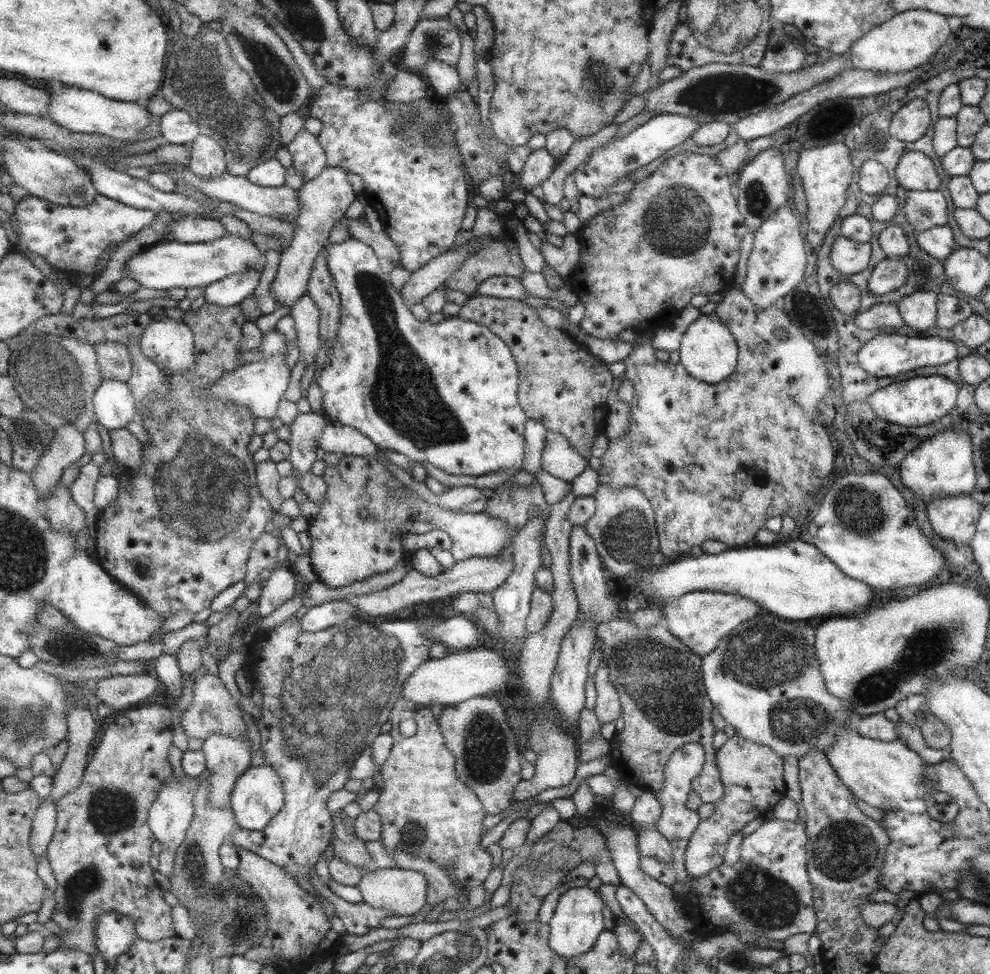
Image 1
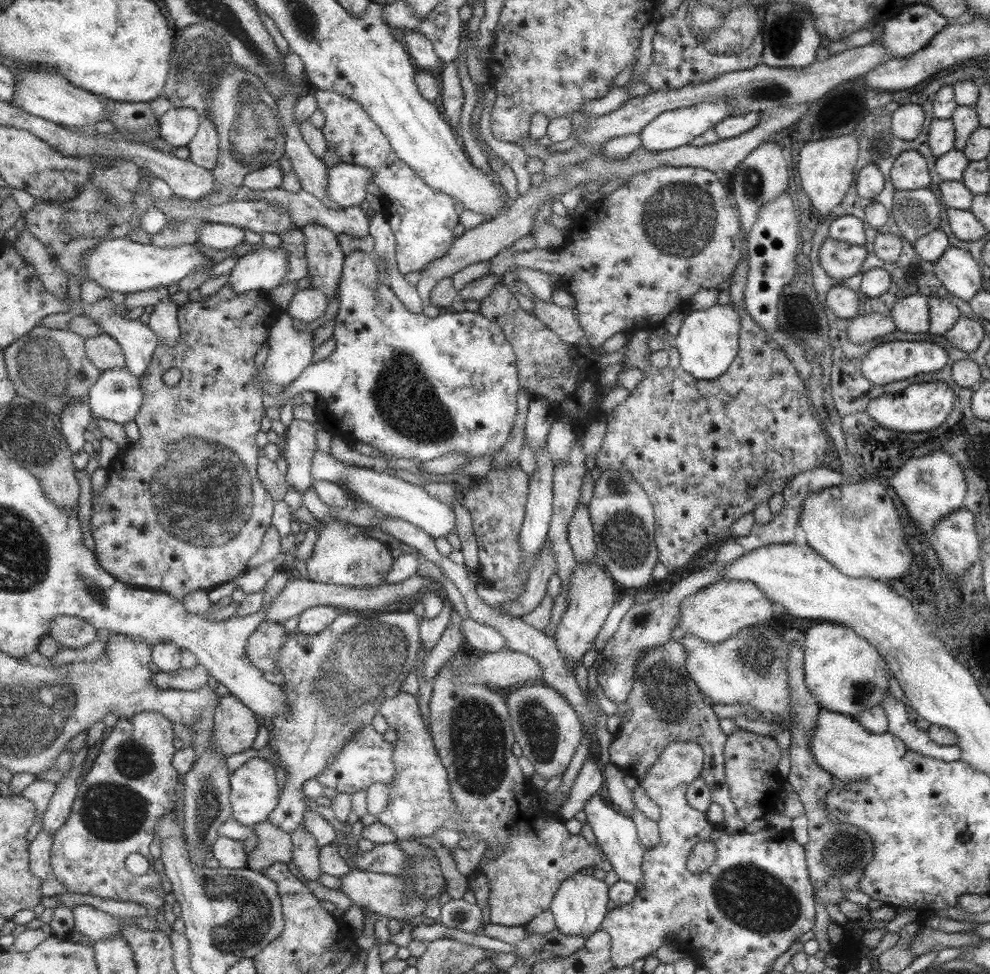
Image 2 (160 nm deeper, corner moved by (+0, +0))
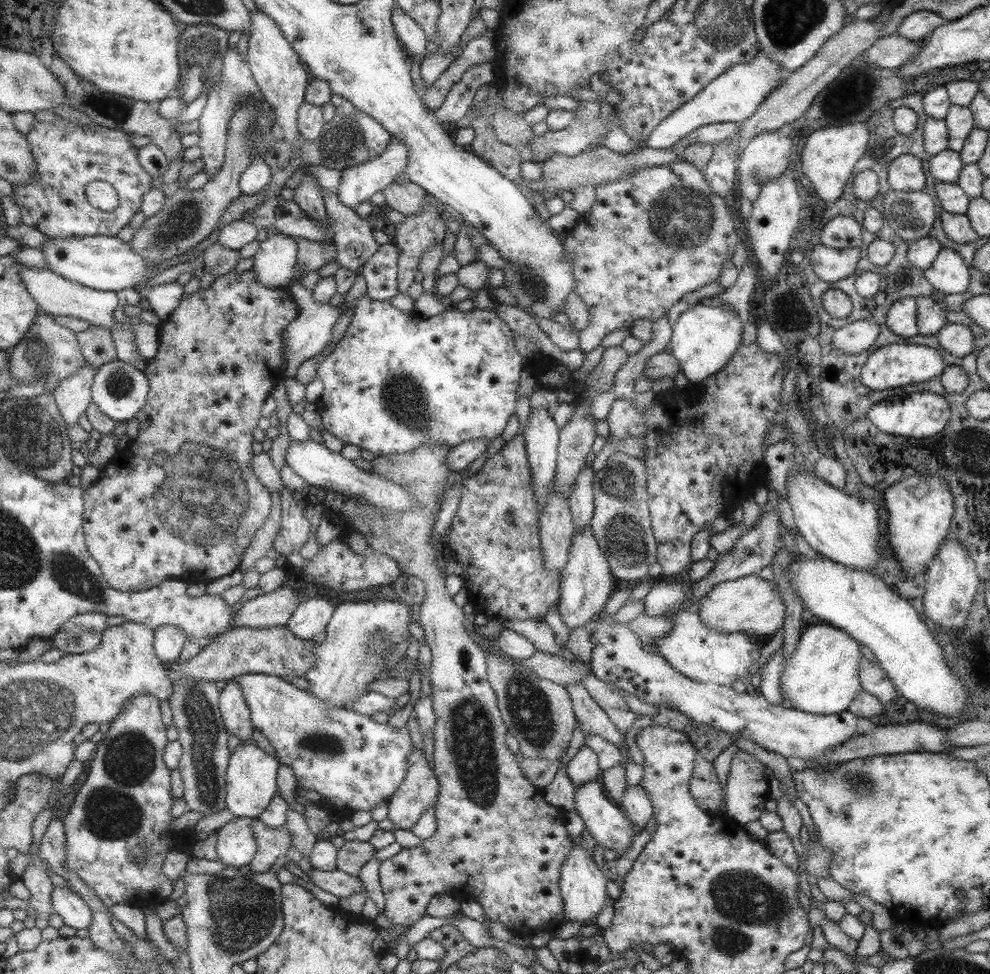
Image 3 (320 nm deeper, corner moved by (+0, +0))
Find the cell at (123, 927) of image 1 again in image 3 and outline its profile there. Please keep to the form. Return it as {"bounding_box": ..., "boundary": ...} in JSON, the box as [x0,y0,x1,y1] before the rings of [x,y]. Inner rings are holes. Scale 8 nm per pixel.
{"bounding_box":[52,887,93,930],"boundary":[[[54,887],[52,894],[52,903],[64,924],[81,930],[89,928],[93,922],[93,911],[91,907],[73,890],[67,888]]]}

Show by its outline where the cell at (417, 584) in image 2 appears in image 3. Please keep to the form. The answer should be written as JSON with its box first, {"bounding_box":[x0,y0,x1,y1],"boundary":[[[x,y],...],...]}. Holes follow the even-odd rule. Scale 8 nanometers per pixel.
{"bounding_box":[232,585,303,629],"boundary":[[[284,585],[275,592],[245,601],[234,611],[232,624],[253,629],[287,626],[292,612],[303,600],[290,586]]]}

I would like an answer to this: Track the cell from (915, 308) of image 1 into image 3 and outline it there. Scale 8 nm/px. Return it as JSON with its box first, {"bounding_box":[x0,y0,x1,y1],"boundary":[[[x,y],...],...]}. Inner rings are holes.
{"bounding_box":[884,297,918,339],"boundary":[[[914,297],[892,301],[884,316],[885,326],[897,337],[906,339],[918,336]]]}

